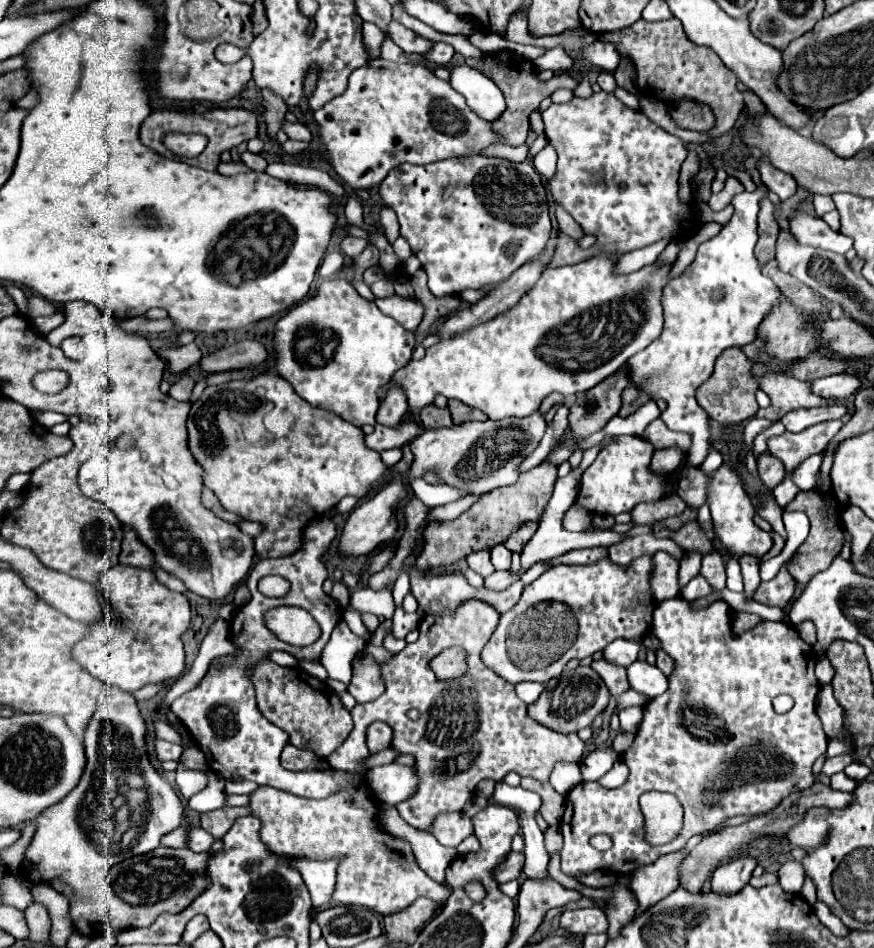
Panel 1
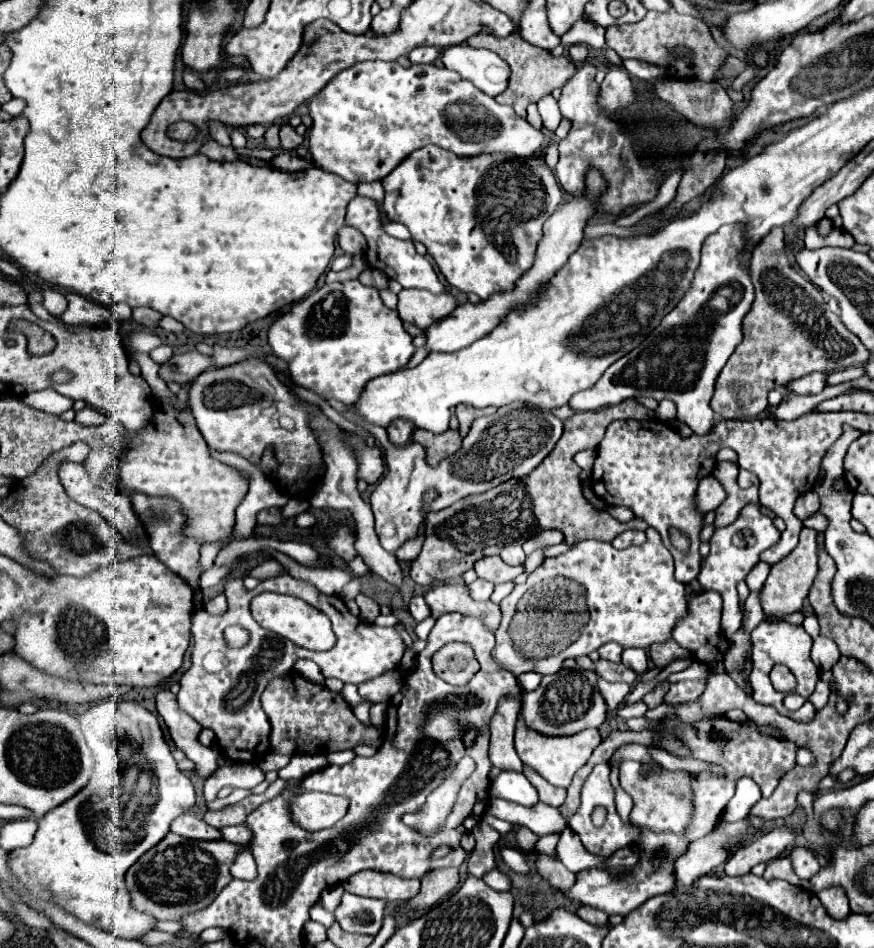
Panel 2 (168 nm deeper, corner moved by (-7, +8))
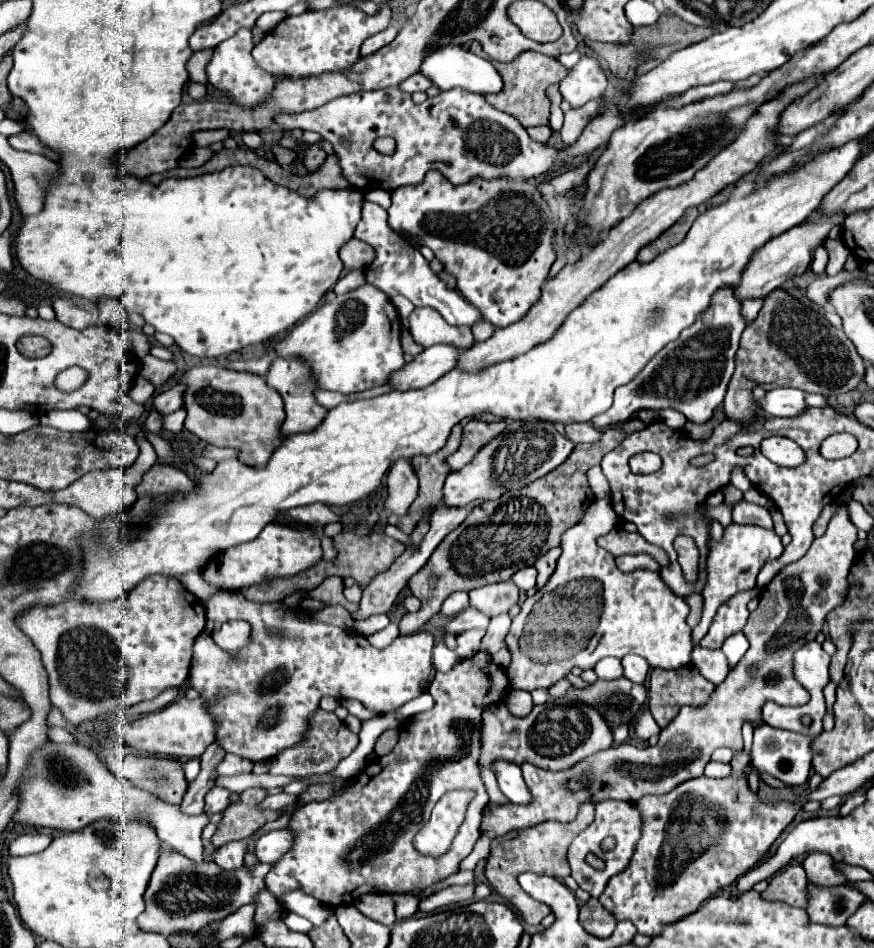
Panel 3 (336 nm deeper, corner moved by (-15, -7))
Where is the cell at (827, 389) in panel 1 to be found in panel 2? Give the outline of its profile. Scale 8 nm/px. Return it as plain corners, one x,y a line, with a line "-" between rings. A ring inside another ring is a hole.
812,372
808,376
802,376
800,380
794,380
790,386
786,386
792,394
818,394
826,386
826,372

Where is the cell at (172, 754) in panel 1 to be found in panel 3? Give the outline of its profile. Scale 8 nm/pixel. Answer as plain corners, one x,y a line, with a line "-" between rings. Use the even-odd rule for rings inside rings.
193,758
183,764
185,777
191,783
198,775
201,769
201,762
198,758

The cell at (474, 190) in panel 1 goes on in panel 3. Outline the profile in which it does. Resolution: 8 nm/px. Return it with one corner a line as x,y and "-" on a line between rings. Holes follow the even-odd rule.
430,171
424,183
392,191
388,225
394,231
406,233
406,237
410,235
414,243
430,247
444,263
444,269
458,279
460,295
472,301
494,327
508,327
528,313
528,309
540,299
542,283
556,261
556,253
552,249
552,213
538,187
528,181
472,179
464,185
452,185
438,171

